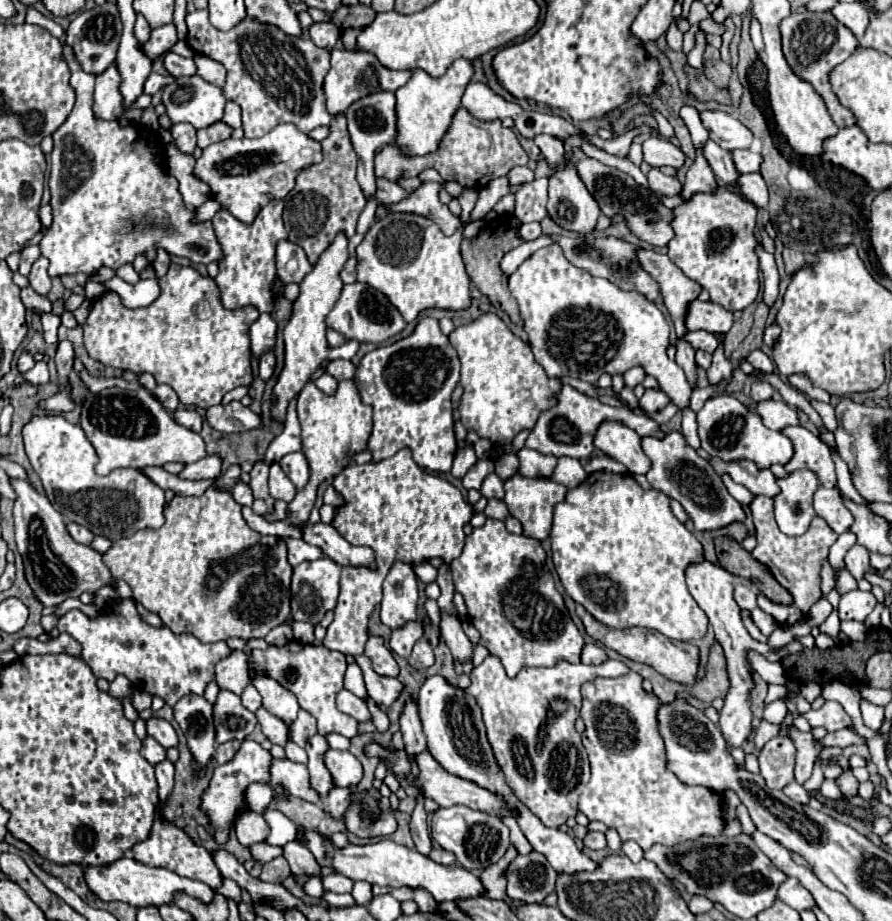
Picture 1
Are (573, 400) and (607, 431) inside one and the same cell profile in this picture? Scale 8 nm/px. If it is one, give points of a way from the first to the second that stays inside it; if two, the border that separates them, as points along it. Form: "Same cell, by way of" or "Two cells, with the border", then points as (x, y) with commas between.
Two cells, with the border (595, 449), (593, 443), (594, 434), (604, 420), (623, 422), (623, 425), (629, 426), (641, 437)

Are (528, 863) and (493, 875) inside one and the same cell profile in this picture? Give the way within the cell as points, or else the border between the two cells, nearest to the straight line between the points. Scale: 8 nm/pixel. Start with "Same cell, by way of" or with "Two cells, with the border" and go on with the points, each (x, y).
Two cells, with the border (519, 853), (508, 864), (505, 873), (507, 880), (506, 894), (508, 894), (508, 898), (520, 900), (526, 904)

